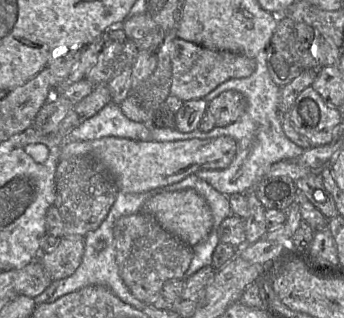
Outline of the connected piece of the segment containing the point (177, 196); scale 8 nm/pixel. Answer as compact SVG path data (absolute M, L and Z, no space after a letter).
M193 189L152 192L155 193L143 205L143 213L152 216L164 230L190 247L206 239L212 228L213 216L206 200L201 195Z

